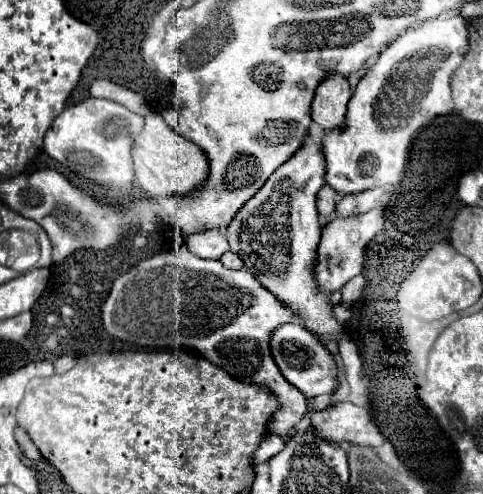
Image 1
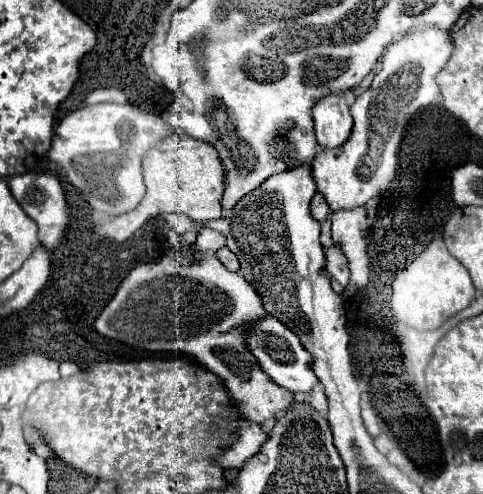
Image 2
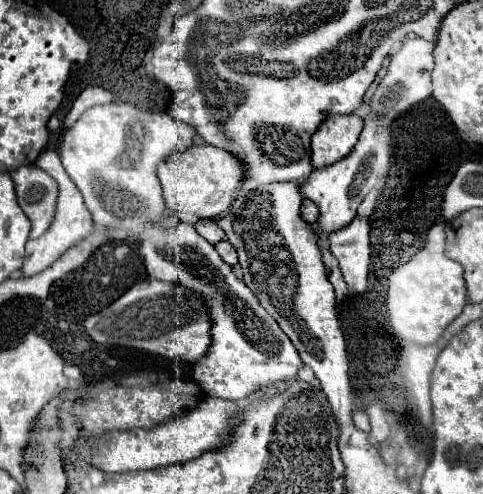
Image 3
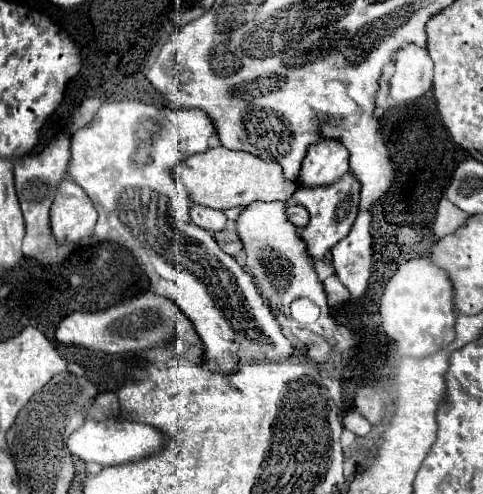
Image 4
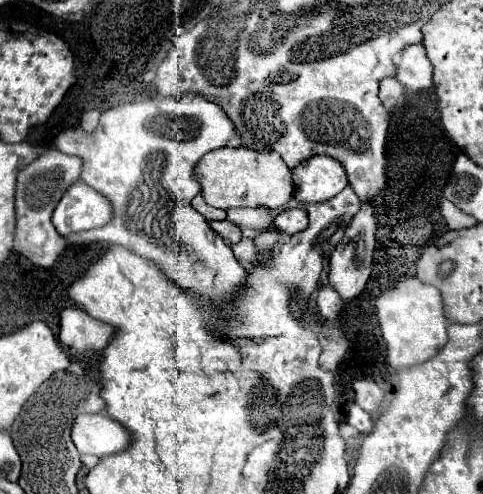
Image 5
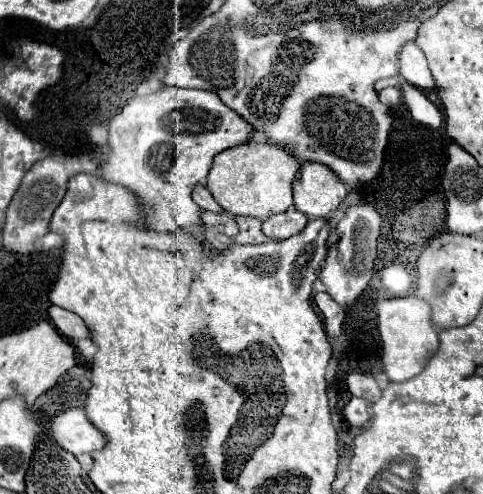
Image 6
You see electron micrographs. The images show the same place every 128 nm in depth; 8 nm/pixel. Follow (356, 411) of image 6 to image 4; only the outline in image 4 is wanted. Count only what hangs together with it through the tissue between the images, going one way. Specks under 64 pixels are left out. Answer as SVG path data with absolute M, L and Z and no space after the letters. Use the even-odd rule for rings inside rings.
M350 410L344 416L344 426L348 430L352 430L356 436L366 436L368 434L368 420L362 414L358 414L356 410Z

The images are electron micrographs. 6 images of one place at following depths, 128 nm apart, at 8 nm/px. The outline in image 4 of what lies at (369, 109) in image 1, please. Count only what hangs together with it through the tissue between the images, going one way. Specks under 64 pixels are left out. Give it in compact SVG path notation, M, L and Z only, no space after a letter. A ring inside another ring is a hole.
M408 44L396 54L396 72L390 80L390 98L394 102L408 102L424 96L432 88L432 58L426 48ZM346 172L340 180L336 180L336 184L328 188L304 188L304 186L296 188L296 192L290 198L290 204L300 204L308 212L312 212L308 226L300 228L300 236L308 244L308 252L314 260L322 258L336 242L348 236L358 214L358 198L360 198L360 182L350 172Z

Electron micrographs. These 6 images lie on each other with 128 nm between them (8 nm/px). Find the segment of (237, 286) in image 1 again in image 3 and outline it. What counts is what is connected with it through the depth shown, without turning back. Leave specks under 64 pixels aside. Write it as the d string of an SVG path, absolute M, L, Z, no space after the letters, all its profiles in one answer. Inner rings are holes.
M152 276L138 280L116 302L112 302L102 312L88 316L82 324L88 336L98 344L136 348L188 362L204 358L212 344L212 320L204 300L200 300L196 292L188 292L188 288L180 288L178 284L164 284Z

